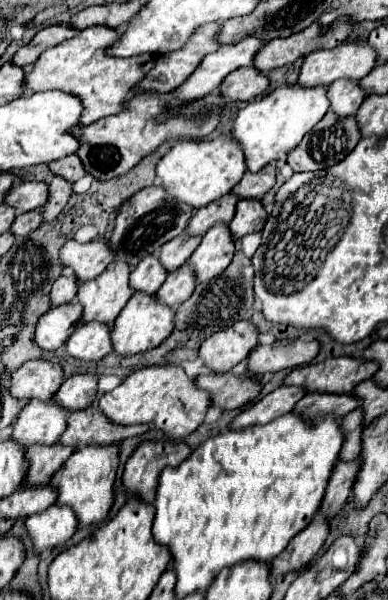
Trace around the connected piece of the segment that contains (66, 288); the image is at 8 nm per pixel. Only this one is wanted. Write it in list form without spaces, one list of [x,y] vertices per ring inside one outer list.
[[[61,275],[51,289],[51,301],[53,305],[63,305],[69,303],[79,291],[79,281],[75,275]]]

